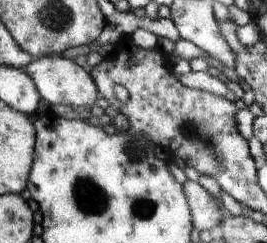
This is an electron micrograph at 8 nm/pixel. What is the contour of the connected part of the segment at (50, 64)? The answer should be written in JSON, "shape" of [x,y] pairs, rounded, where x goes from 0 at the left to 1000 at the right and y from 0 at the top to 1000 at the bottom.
{"shape":[[[217,226],[157,230],[154,239],[127,243],[86,288],[124,329],[154,416],[341,449],[356,416],[378,395],[337,300],[277,259],[266,239],[247,243]]]}

